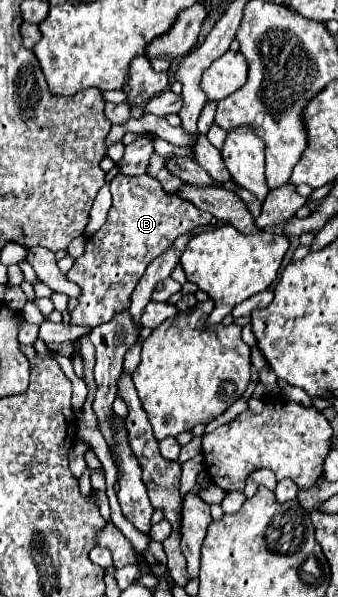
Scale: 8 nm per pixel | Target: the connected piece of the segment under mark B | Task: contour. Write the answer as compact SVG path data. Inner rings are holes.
M119 173L111 181L111 195L113 205L109 209L107 223L87 237L85 253L75 259L67 273L67 279L81 287L79 305L71 311L73 325L97 327L107 323L119 309L129 305L131 293L145 273L145 267L159 257L175 241L175 237L199 225L209 225L213 219L209 213L201 213L191 201L165 193L159 181L149 175L129 177Z

